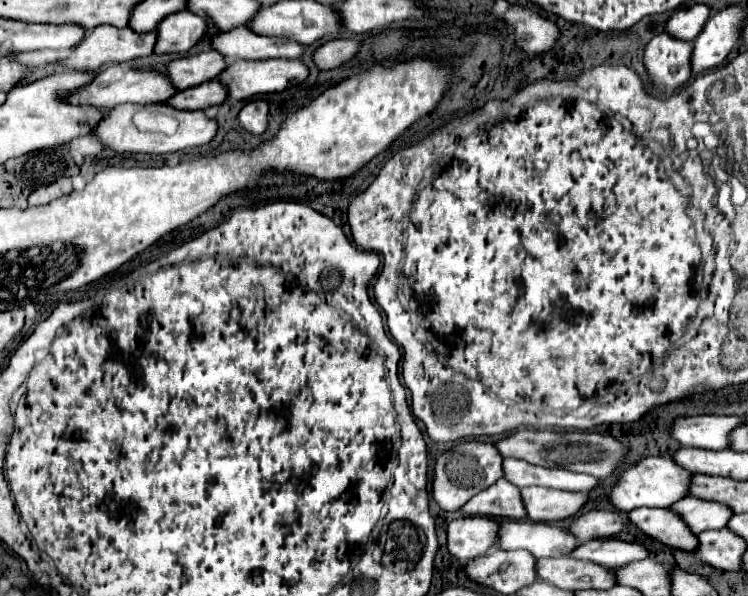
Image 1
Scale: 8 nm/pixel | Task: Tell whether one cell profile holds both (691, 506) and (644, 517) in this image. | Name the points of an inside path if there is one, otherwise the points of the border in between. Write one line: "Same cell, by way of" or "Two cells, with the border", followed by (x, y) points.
Two cells, with the border (671, 507), (671, 510), (678, 512), (682, 516), (682, 519), (685, 520), (685, 522), (689, 525), (689, 528), (696, 535), (698, 535)

